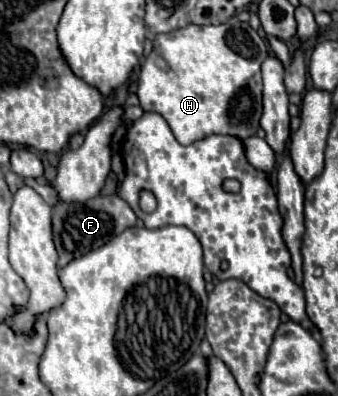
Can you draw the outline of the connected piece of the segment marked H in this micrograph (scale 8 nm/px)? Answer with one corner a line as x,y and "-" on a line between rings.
235,17
221,25
187,25
161,33
137,73
139,105
143,111
163,115
181,145
213,133
251,137
261,117
261,63
265,59
267,43
249,23

